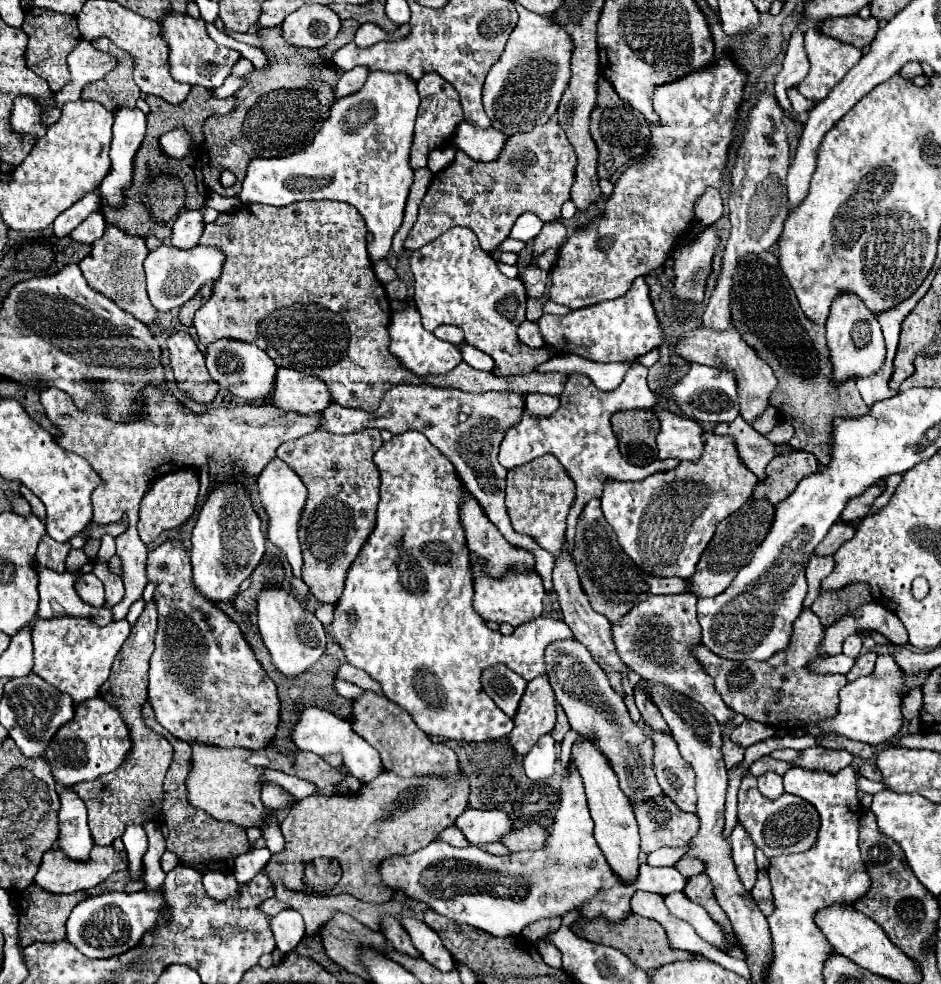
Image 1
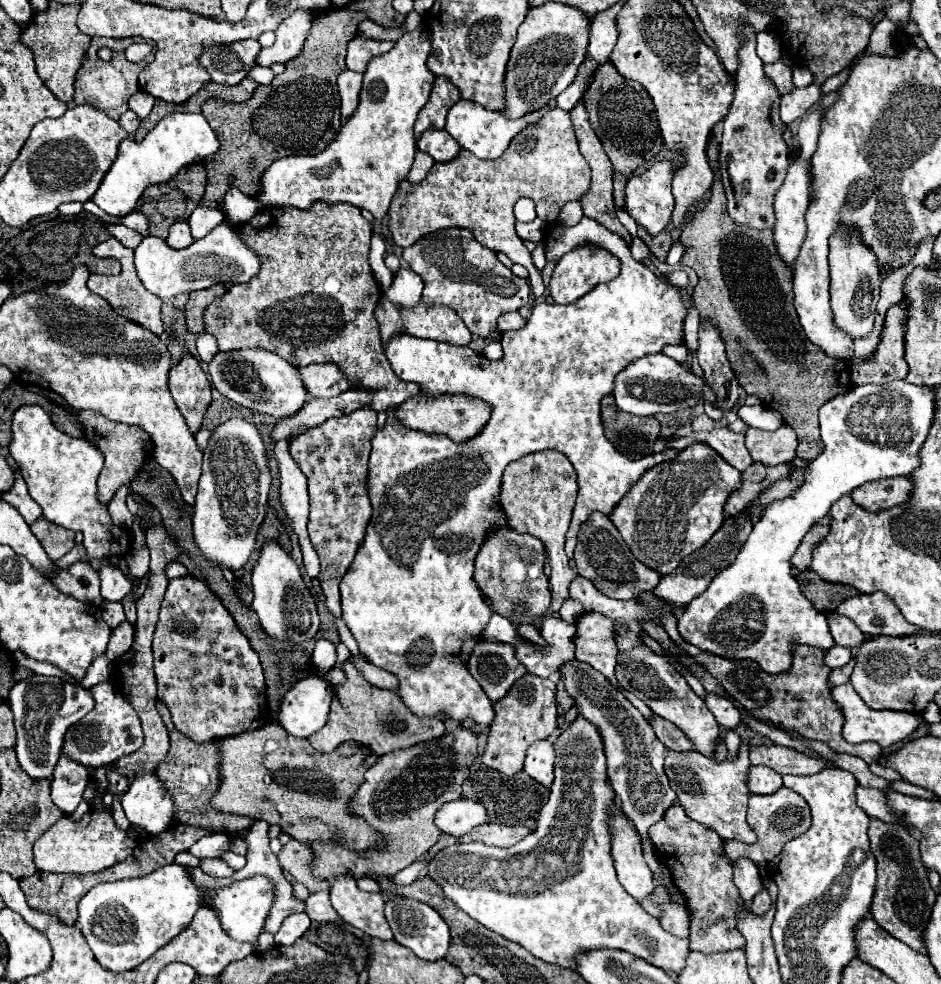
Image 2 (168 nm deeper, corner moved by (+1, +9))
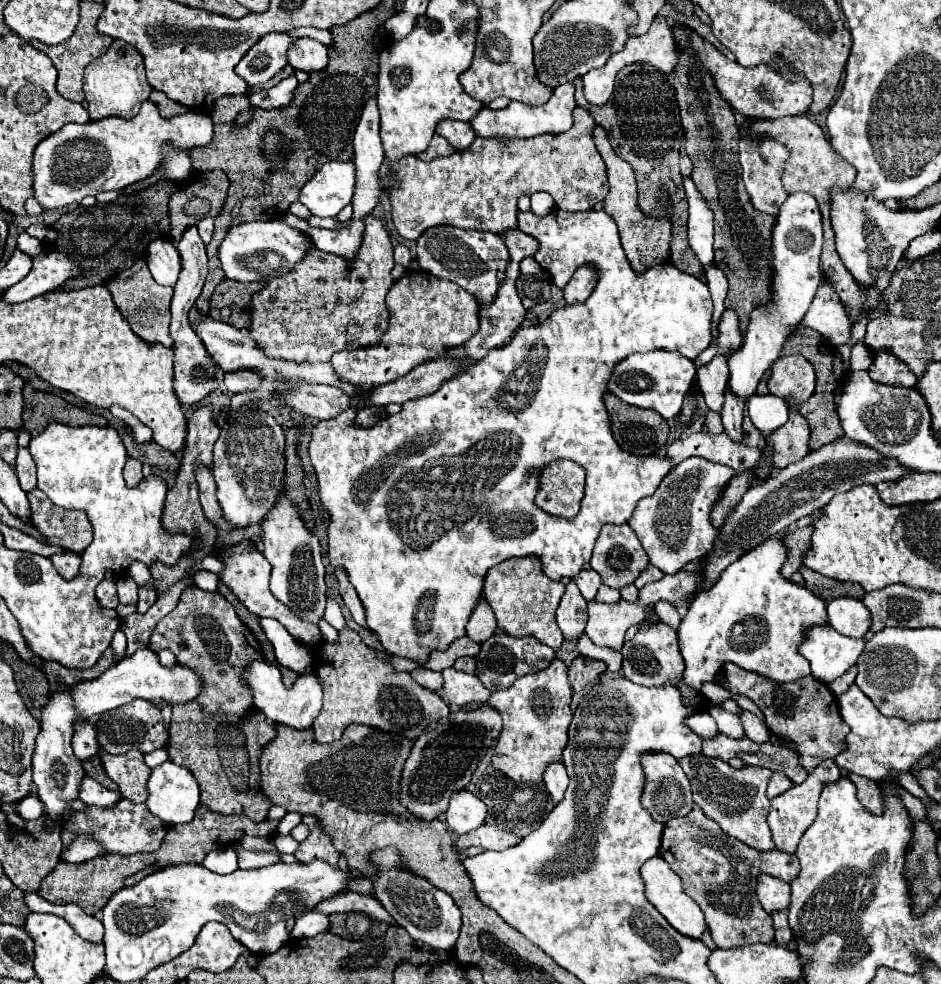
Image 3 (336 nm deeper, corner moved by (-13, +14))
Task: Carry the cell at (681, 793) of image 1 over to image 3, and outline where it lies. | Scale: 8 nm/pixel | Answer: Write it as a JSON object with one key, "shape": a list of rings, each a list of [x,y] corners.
{"shape":[[[704,754],[682,758],[680,766],[692,784],[694,802],[702,808],[702,812],[708,818],[718,822],[726,834],[738,838],[740,842],[760,852],[770,852],[776,848],[770,836],[770,828],[766,824],[766,816],[770,810],[766,798],[766,784],[768,778],[772,776],[770,770],[754,766],[744,766],[740,770],[734,770],[720,758],[708,758]]]}

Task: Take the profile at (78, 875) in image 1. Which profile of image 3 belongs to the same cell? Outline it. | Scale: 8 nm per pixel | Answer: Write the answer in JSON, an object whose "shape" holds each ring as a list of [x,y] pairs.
{"shape":[[[122,798],[114,808],[108,808],[108,810],[102,810],[98,806],[88,806],[86,812],[74,812],[68,822],[68,828],[62,834],[62,842],[66,846],[72,842],[70,838],[74,838],[76,834],[90,834],[108,850],[108,854],[130,856],[136,852],[158,850],[166,832],[168,832],[168,826],[164,822],[160,826],[160,818],[154,818],[154,814],[150,814],[150,810],[144,804],[134,804]]]}

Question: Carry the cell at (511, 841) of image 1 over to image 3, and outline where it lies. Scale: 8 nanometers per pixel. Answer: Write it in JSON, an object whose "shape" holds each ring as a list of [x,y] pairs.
{"shape":[[[482,824],[478,830],[472,830],[470,834],[462,834],[456,838],[456,846],[460,850],[464,848],[470,848],[470,846],[482,846],[486,850],[504,850],[504,848],[510,848],[514,844],[518,844],[520,838],[516,838],[514,834],[508,834],[496,826],[488,826],[488,824]]]}

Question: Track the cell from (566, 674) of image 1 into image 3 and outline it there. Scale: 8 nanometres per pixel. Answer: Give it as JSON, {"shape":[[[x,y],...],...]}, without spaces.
{"shape":[[[644,754],[642,756],[642,768],[646,774],[646,788],[642,794],[642,806],[650,812],[650,816],[656,822],[668,822],[670,818],[686,816],[692,810],[692,792],[690,782],[680,768],[678,760],[670,754]]]}

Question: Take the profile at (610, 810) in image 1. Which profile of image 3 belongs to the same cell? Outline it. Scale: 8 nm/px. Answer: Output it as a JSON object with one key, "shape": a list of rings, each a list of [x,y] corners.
{"shape":[[[660,856],[650,858],[650,860],[640,868],[640,872],[642,872],[642,880],[644,880],[644,884],[646,884],[646,898],[658,908],[658,912],[670,922],[670,926],[672,926],[674,930],[678,930],[680,934],[688,936],[688,938],[698,938],[698,940],[700,940],[702,934],[708,930],[708,926],[706,926],[704,914],[702,914],[702,910],[698,908],[698,904],[694,904],[692,898],[684,892],[678,874],[672,872],[670,866],[668,866]]]}

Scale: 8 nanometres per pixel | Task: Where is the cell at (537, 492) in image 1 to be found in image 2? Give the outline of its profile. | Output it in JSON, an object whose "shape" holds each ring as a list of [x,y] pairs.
{"shape":[[[538,451],[526,455],[518,461],[512,461],[502,477],[502,509],[506,513],[508,525],[518,533],[528,533],[538,537],[548,551],[550,563],[550,591],[552,591],[552,605],[550,611],[558,611],[562,601],[568,597],[568,585],[576,577],[576,571],[568,567],[568,557],[564,553],[564,537],[570,525],[574,501],[576,501],[576,473],[572,463],[560,451]]]}

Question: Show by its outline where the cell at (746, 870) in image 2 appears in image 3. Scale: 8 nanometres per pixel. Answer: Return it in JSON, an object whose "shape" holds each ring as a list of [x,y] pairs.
{"shape":[[[762,874],[758,878],[756,894],[758,894],[758,900],[760,900],[762,908],[768,914],[774,914],[778,910],[786,910],[790,906],[790,884],[782,882],[774,876]]]}

